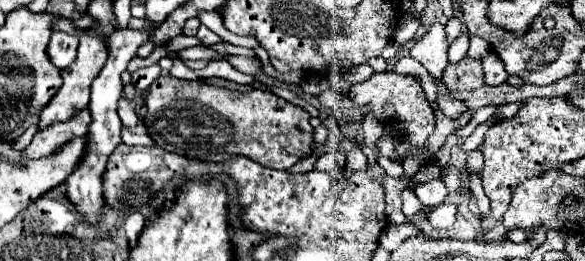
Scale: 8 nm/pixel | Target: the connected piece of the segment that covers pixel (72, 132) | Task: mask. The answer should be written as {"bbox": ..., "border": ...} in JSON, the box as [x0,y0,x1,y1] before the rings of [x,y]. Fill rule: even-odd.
{"bbox":[24,109,92,159],"border":[[[84,109],[76,117],[72,117],[72,121],[56,123],[44,131],[38,131],[34,135],[32,143],[24,149],[24,155],[28,159],[40,159],[40,157],[48,157],[48,155],[56,153],[64,143],[68,143],[80,135],[86,135],[90,121],[92,121],[92,117],[90,117],[88,109]]]}

